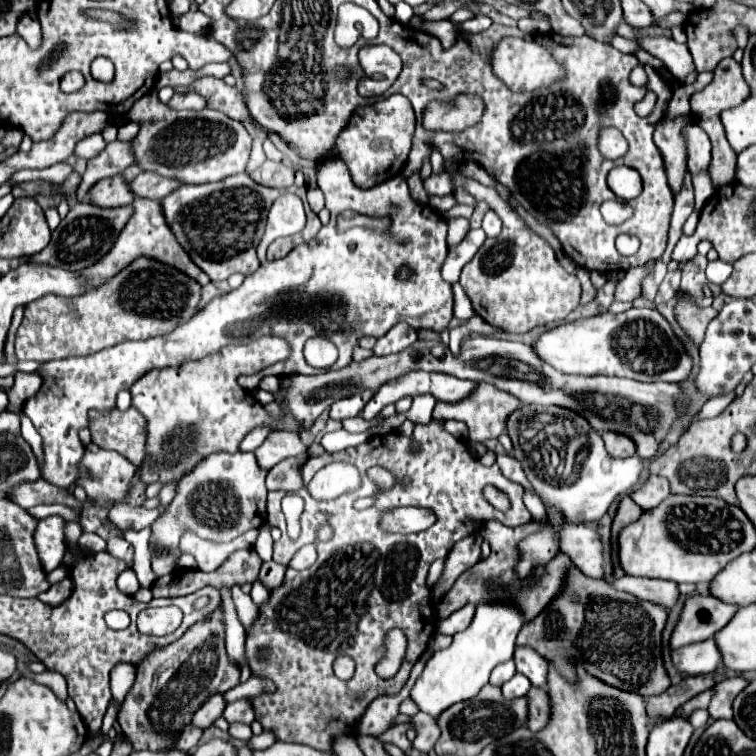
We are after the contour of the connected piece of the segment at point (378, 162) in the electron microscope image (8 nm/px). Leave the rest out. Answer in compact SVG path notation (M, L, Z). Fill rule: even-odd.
M394 94L386 100L358 108L350 116L350 126L346 126L342 134L338 134L330 156L346 162L350 176L358 188L372 188L402 172L412 146L414 126L416 118L410 102L402 94Z

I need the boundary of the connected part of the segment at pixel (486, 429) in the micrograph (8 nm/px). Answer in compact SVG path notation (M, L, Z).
M480 382L476 386L476 390L462 402L458 404L446 404L446 402L438 402L434 408L434 418L444 418L444 420L462 420L466 422L468 430L470 430L470 442L486 442L492 438L498 438L500 434L506 432L506 418L520 406L518 398L514 398L512 394L494 388L492 384L484 384Z

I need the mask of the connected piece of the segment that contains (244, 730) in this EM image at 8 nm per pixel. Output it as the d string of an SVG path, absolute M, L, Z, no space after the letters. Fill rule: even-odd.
M241 722L233 723L229 726L229 734L236 739L249 740L253 736L250 725L246 725ZM252 733L252 735L251 735Z

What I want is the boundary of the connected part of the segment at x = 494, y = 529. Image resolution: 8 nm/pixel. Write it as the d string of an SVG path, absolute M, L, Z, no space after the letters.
M488 522L482 528L482 534L484 534L484 540L492 548L490 558L480 560L476 566L472 566L464 574L460 574L460 578L454 582L450 592L446 592L446 596L436 606L436 618L442 620L442 618L450 616L454 610L462 608L466 602L478 604L478 602L488 602L488 600L512 600L512 602L516 602L522 608L522 612L526 616L526 622L536 618L542 612L542 608L560 592L564 576L566 576L566 570L568 570L568 566L572 566L570 558L560 552L552 562L548 562L544 568L540 568L534 574L532 580L518 580L514 576L514 566L518 562L518 548L516 548L516 544L524 536L528 536L528 534L532 534L536 530L538 530L538 522L522 524L518 528L508 528L508 526L500 524L500 522Z

